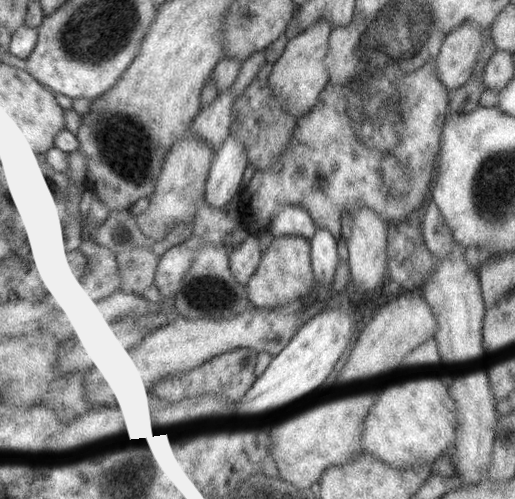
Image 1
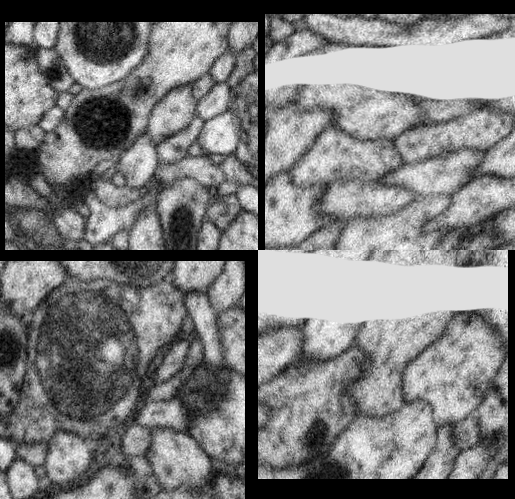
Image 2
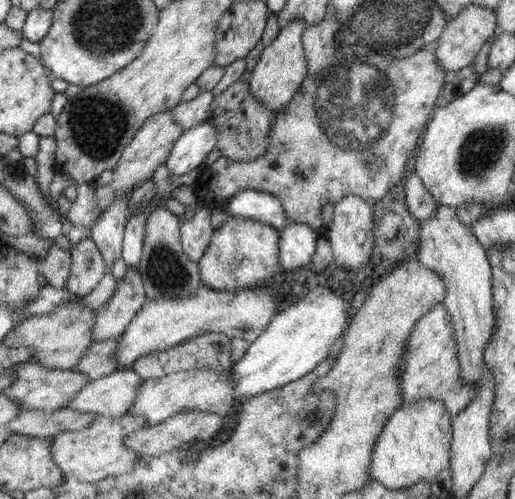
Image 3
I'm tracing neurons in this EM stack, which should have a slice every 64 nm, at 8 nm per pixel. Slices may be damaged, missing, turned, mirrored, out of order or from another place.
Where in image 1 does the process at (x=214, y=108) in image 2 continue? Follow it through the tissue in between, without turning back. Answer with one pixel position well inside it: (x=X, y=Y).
(x=215, y=124)

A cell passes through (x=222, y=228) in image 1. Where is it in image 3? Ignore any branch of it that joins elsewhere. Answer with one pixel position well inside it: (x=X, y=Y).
(x=134, y=234)

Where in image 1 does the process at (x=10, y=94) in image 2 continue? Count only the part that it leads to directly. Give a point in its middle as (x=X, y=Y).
(x=13, y=109)

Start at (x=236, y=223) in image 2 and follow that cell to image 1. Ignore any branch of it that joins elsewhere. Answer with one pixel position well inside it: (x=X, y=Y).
(x=285, y=274)

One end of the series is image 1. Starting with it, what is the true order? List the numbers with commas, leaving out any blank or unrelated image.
1, 3, 2

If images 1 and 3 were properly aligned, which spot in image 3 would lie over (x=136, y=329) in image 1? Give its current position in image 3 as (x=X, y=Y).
(x=120, y=315)

